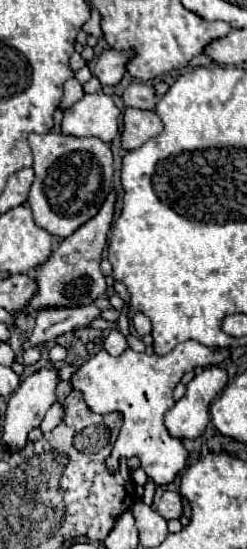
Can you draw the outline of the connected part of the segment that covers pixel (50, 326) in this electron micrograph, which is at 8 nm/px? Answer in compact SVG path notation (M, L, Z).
M96 305L78 307L78 309L66 309L64 307L62 311L40 311L38 317L36 317L34 331L24 341L24 349L38 347L42 343L54 341L56 337L60 337L68 331L88 327L94 319L100 317L100 313L102 311Z

